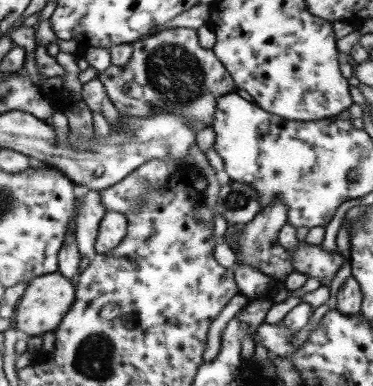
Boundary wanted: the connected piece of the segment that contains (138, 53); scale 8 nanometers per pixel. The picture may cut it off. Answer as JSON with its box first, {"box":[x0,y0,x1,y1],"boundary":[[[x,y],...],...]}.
{"box":[97,27,235,128],"boundary":[[[177,27],[150,34],[132,43],[133,53],[125,66],[110,64],[108,69],[99,72],[97,78],[103,83],[110,101],[123,115],[146,117],[155,109],[179,106],[181,113],[193,127],[204,128],[213,125],[213,119],[219,97],[235,91],[235,83],[224,64],[216,58],[213,49],[204,49],[198,43],[197,29]]]}

